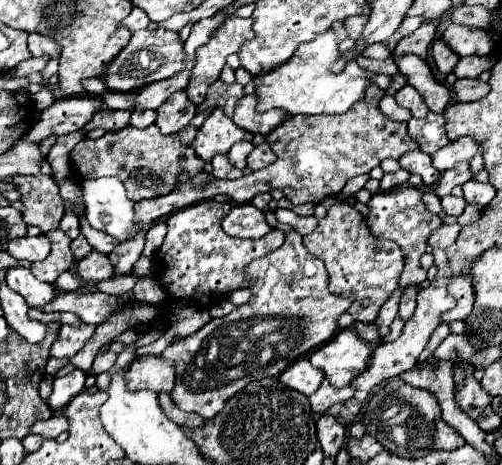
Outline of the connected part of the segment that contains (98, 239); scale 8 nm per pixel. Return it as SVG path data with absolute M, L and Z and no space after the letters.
M85 215L79 217L79 227L81 227L81 233L85 235L85 239L89 241L89 245L99 251L99 253L109 253L113 251L113 247L117 247L117 239L113 239L111 235L105 235L103 231L97 231L89 225L89 221L85 219Z

